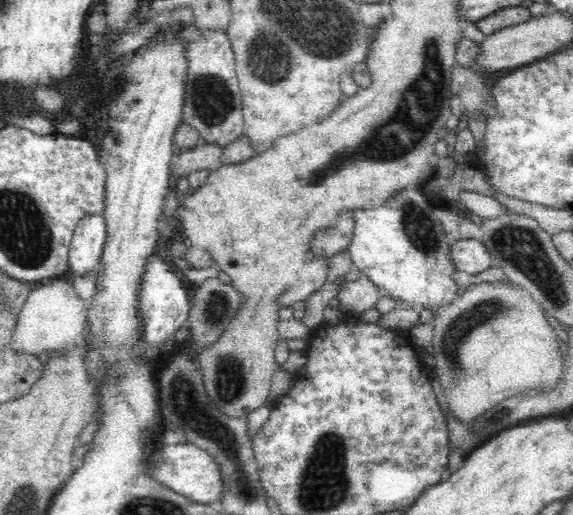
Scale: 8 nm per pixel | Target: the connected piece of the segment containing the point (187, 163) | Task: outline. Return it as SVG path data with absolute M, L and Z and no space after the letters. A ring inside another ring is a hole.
M207 144L187 151L177 150L175 159L169 166L169 173L179 180L181 177L189 176L194 170L219 170L224 165L221 162L222 155L223 149L219 146Z

